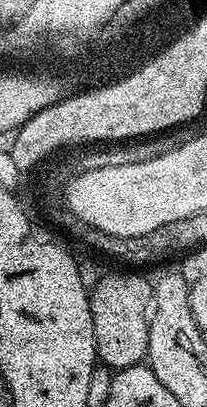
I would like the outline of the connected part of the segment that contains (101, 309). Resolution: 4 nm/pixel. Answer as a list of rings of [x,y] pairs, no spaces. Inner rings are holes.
[[[104,273],[88,296],[90,317],[94,321],[96,357],[103,366],[109,369],[139,367],[145,362],[148,354],[148,317],[152,305],[152,283],[140,276],[143,274],[128,274],[132,275],[110,275],[110,273]]]

